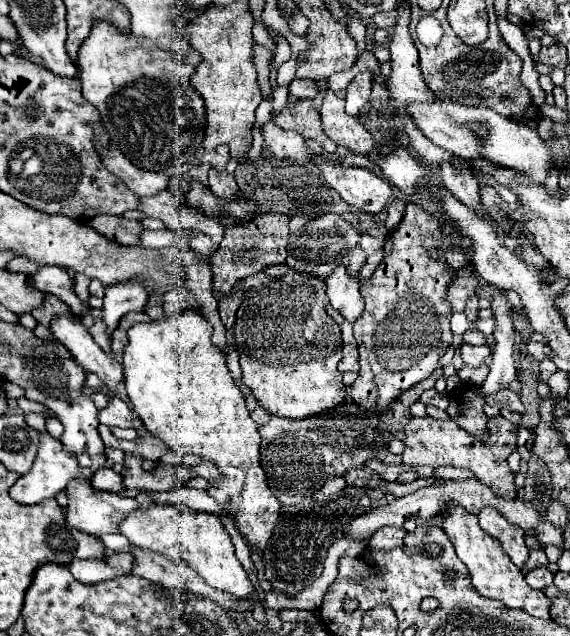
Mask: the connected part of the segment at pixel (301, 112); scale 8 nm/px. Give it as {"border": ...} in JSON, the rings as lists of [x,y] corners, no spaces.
{"border":[[[300,99],[294,111],[282,111],[278,117],[274,117],[274,123],[282,129],[292,129],[306,139],[320,141],[320,145],[326,147],[326,153],[336,151],[336,143],[322,135],[320,117],[318,111],[312,109],[312,99]]]}

